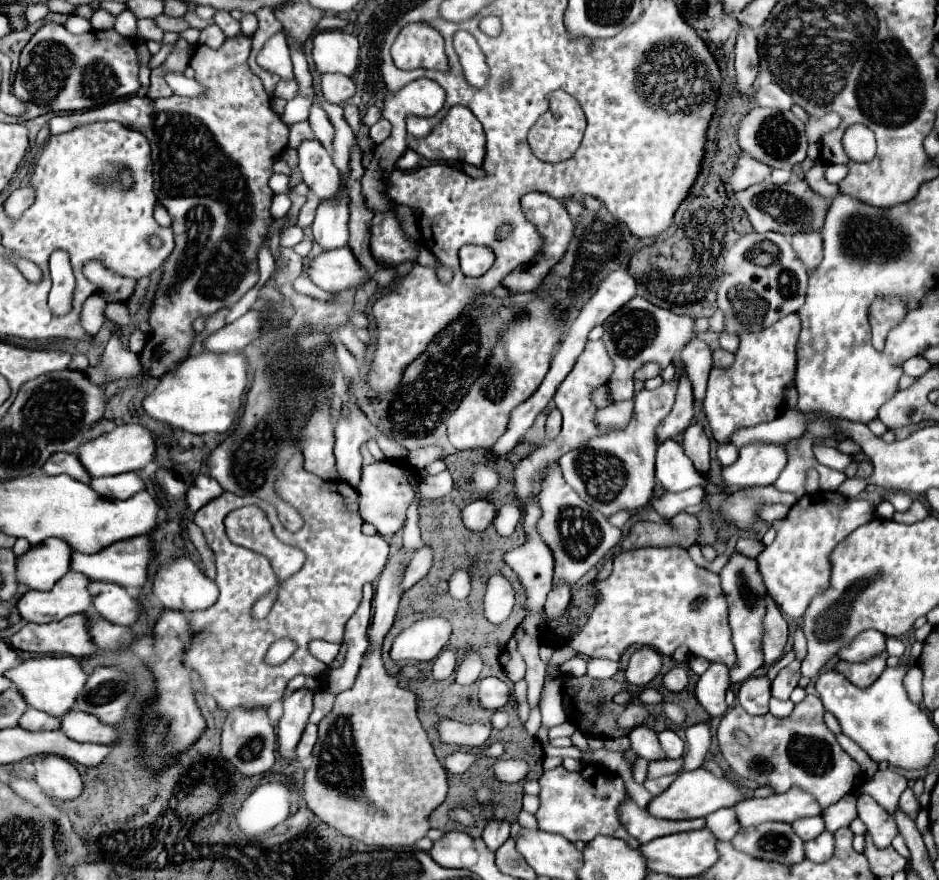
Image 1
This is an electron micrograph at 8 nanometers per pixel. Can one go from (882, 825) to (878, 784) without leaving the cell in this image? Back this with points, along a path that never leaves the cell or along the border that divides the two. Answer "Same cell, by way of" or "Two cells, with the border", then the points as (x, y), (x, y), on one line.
Two cells, with the border (859, 793), (870, 795), (885, 811), (893, 815)

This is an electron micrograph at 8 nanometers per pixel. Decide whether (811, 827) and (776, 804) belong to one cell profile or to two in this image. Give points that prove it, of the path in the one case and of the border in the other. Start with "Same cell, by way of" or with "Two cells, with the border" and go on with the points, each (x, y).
Two cells, with the border (792, 824), (797, 819), (822, 814)

